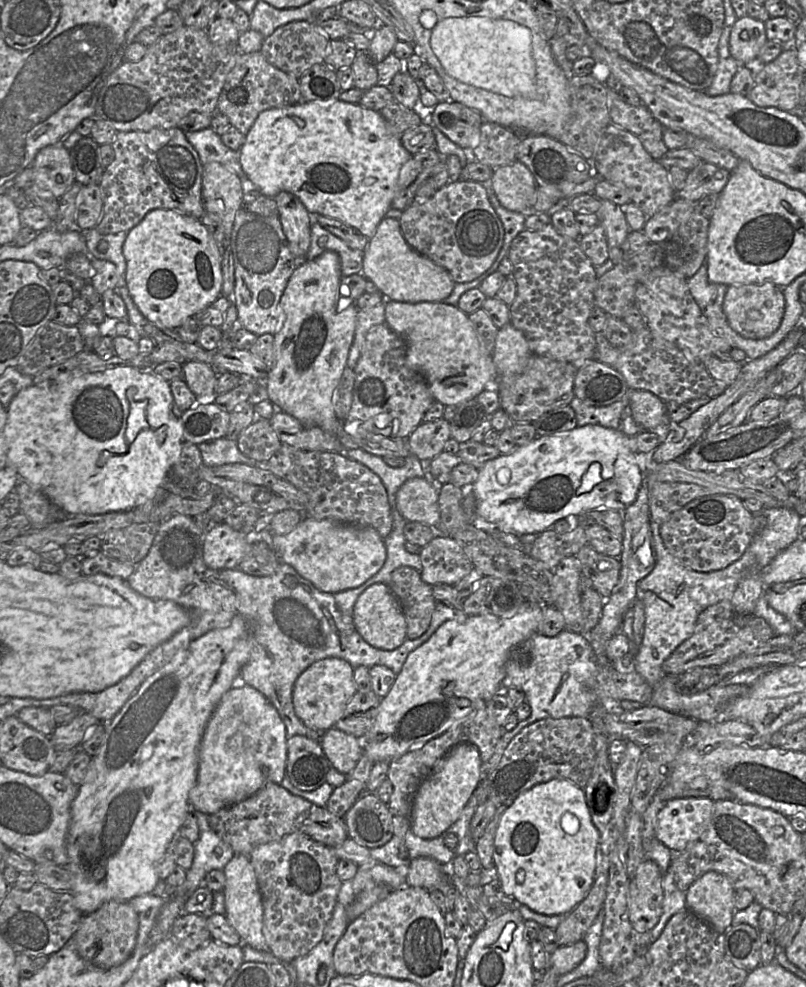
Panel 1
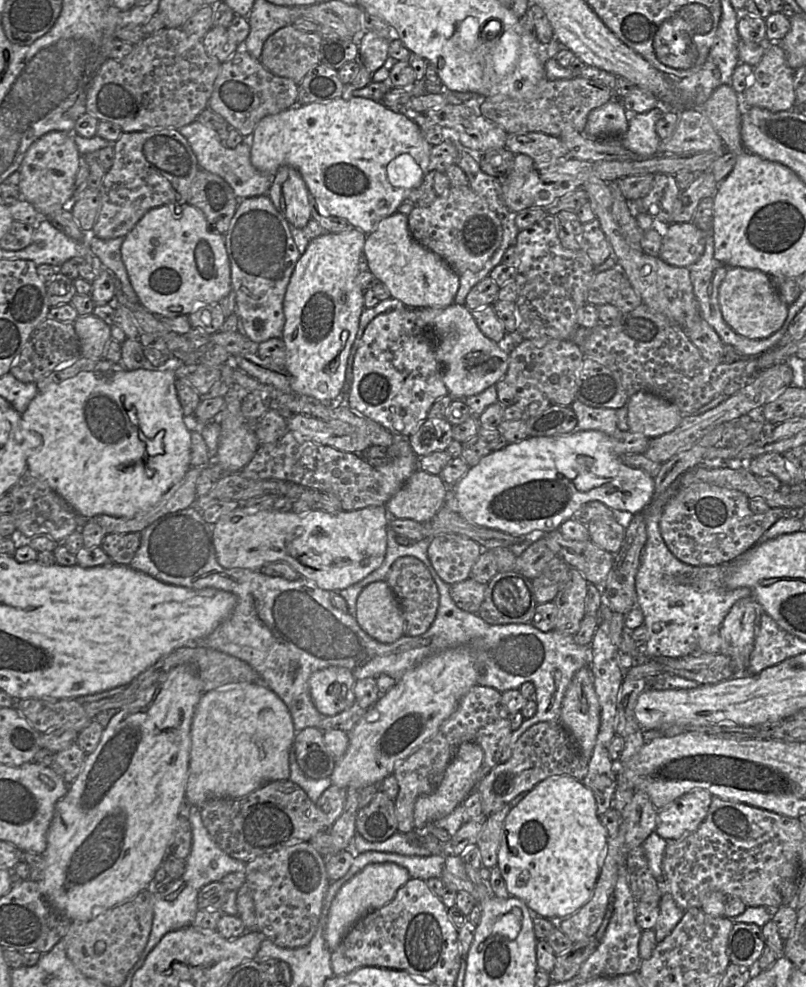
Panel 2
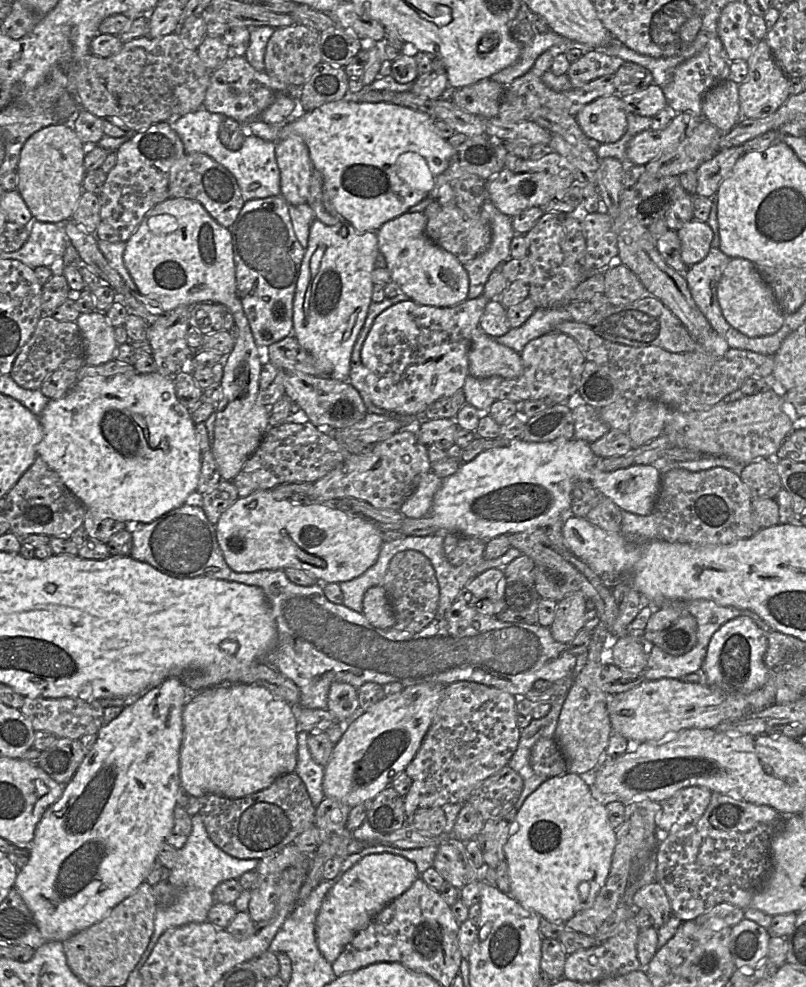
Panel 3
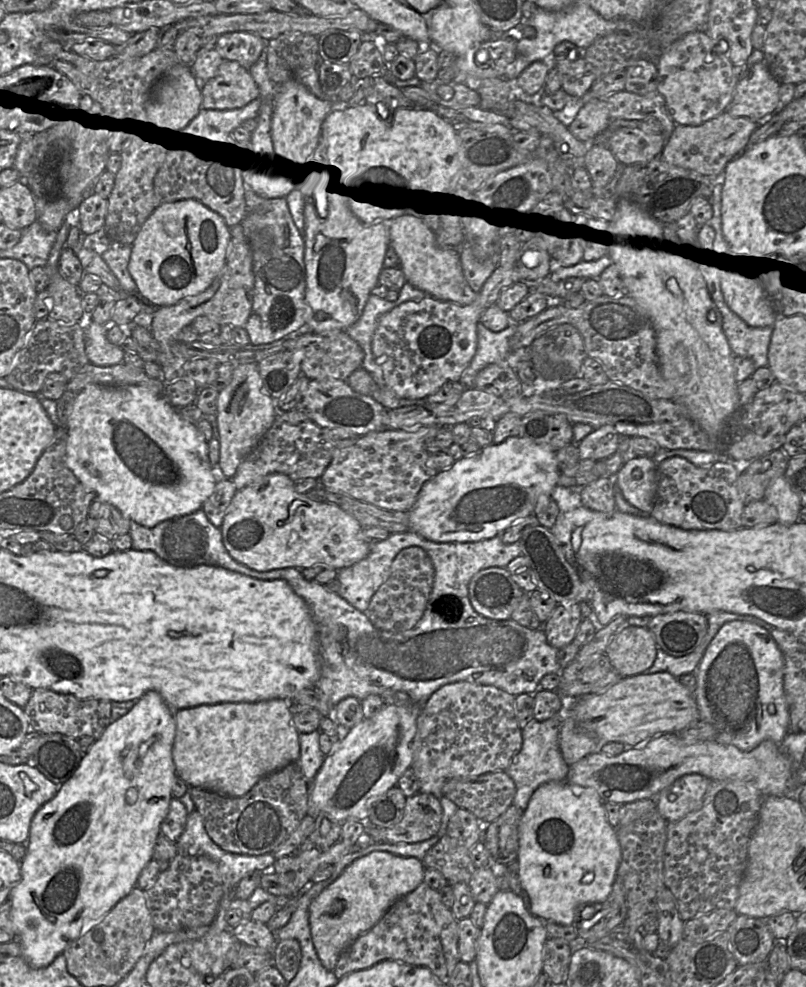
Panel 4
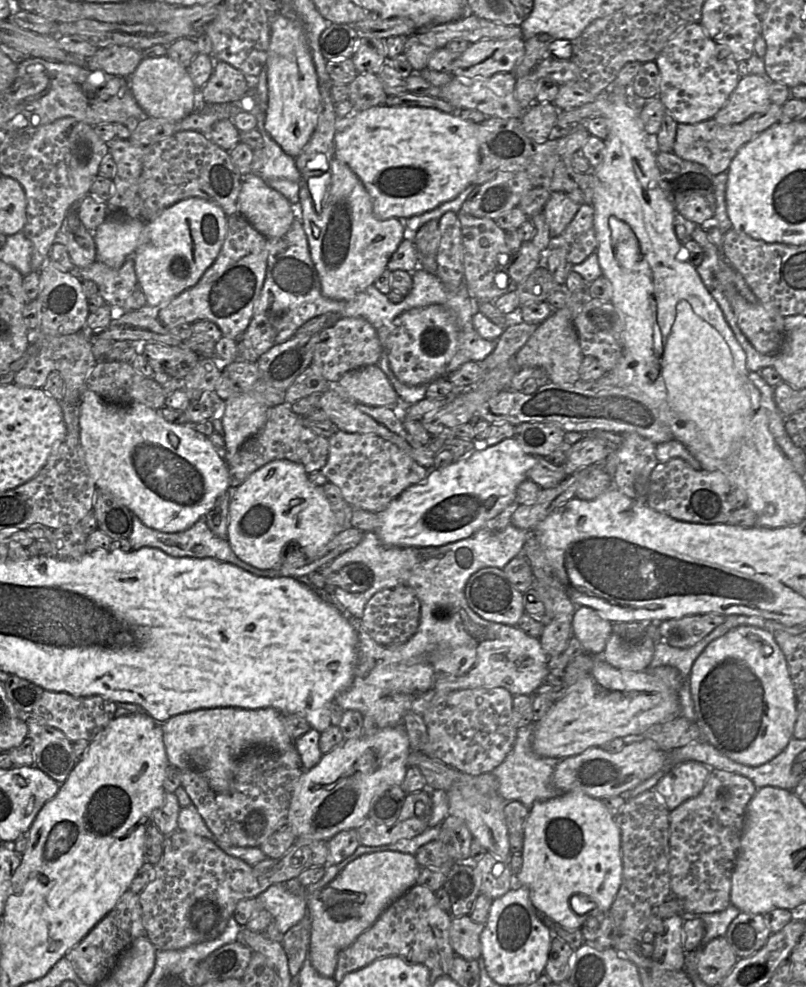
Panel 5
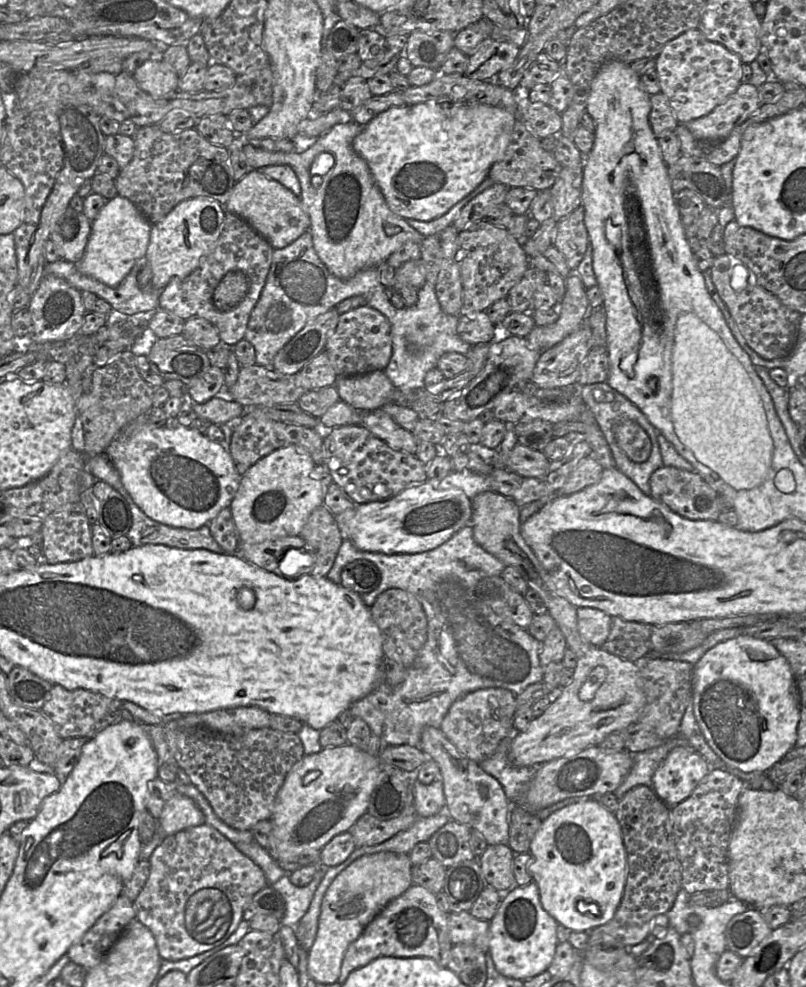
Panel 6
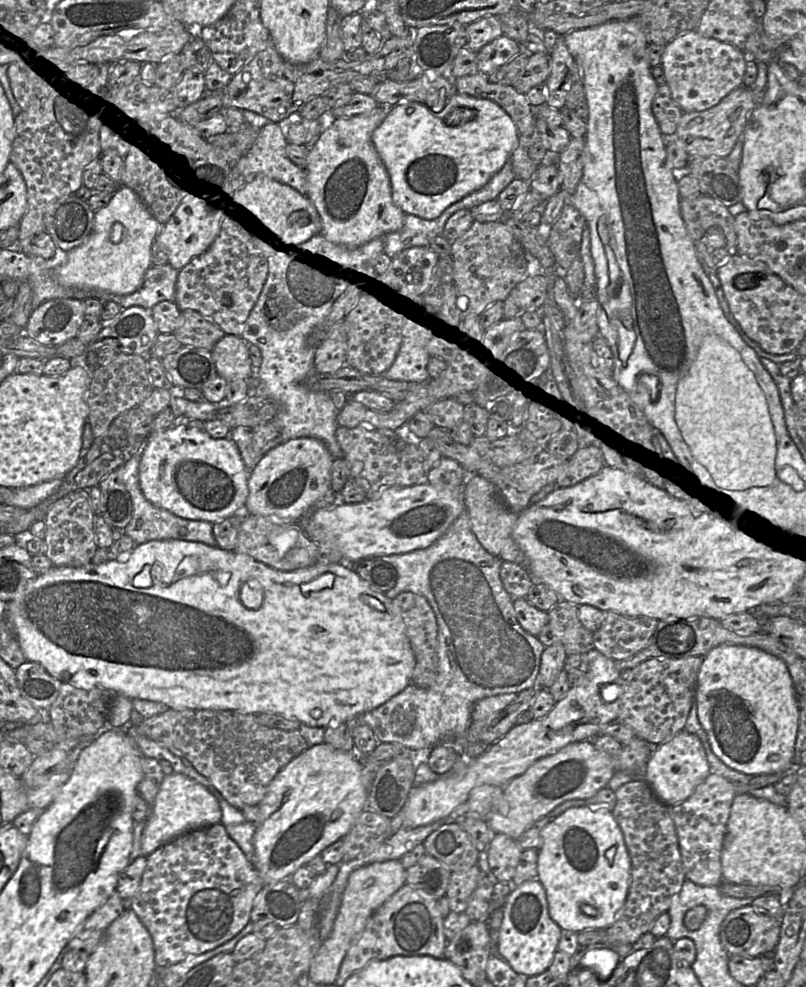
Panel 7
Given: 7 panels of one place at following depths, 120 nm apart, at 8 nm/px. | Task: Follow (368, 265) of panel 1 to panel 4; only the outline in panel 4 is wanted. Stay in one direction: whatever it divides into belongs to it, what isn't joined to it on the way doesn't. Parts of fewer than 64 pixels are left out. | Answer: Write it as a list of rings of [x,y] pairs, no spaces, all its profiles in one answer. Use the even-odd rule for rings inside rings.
[[[404,215],[388,222],[390,225],[390,246],[400,259],[400,269],[406,281],[414,287],[424,291],[427,296],[438,300],[445,300],[459,305],[472,303],[477,292],[468,285],[461,264],[459,252],[456,248],[441,248],[423,219]]]

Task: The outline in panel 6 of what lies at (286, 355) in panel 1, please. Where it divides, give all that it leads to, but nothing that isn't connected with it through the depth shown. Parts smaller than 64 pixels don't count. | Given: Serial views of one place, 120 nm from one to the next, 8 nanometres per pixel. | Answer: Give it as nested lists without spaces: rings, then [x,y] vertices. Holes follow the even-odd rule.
[[[341,122],[319,136],[304,152],[271,152],[252,144],[246,144],[242,151],[252,170],[269,165],[286,164],[295,172],[301,185],[300,200],[309,215],[309,231],[313,238],[314,249],[328,268],[338,278],[348,279],[357,272],[378,267],[407,241],[420,244],[424,235],[411,227],[408,221],[394,214],[387,205],[366,161],[352,147],[354,138],[363,126],[354,122]]]

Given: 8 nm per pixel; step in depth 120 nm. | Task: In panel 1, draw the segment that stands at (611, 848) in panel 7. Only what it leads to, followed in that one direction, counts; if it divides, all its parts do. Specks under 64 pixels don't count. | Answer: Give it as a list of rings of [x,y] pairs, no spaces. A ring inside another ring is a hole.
[[[554,778],[547,782],[536,784],[529,790],[521,793],[514,799],[513,804],[507,808],[495,834],[493,860],[504,893],[508,897],[513,898],[518,905],[525,905],[532,911],[543,915],[566,916],[585,899],[595,881],[595,856],[599,843],[600,833],[592,822],[584,790],[567,779]]]

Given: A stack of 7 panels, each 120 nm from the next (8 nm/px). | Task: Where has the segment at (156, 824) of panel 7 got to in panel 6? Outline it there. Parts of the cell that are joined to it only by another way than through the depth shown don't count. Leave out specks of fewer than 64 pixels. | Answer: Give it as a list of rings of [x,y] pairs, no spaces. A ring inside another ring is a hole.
[[[175,792],[165,803],[158,824],[165,836],[170,836],[205,824],[205,817],[194,800]]]

